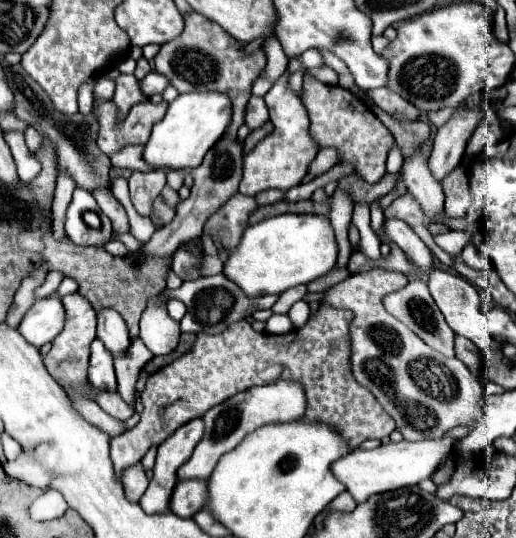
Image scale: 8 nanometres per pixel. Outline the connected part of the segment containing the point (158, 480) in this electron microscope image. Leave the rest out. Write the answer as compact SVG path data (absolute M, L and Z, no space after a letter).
M195 418L193 422L181 426L157 448L153 478L149 482L149 488L139 500L139 506L143 508L145 514L157 514L169 510L169 498L173 486L177 484L177 468L187 462L195 444L201 440L201 434L203 434L203 422L201 418Z

